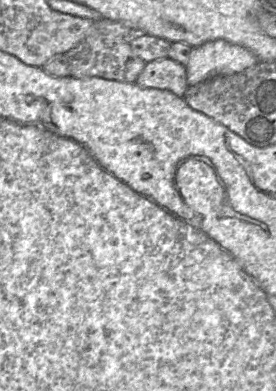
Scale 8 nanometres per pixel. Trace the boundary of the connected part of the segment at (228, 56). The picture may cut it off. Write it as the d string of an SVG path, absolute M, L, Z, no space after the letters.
M223 39L209 41L191 50L185 66L187 84L197 85L219 75L242 72L259 61L249 49Z

